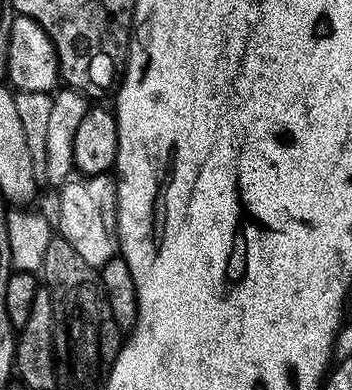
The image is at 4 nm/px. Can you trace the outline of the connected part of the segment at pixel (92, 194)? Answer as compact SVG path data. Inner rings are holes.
M74 174L60 184L61 196L57 199L55 227L60 238L75 248L75 253L87 261L87 265L100 268L118 254L117 241L117 184L112 174Z

